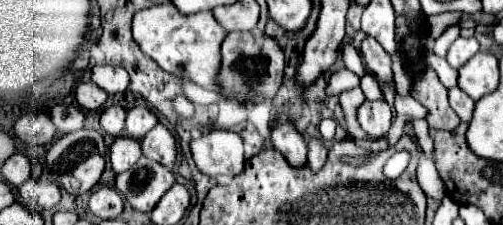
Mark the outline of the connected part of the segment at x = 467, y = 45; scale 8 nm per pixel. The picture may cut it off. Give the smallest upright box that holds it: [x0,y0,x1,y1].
[447,37,479,69]

